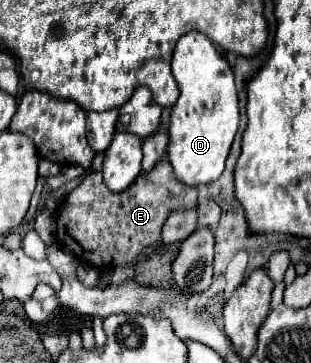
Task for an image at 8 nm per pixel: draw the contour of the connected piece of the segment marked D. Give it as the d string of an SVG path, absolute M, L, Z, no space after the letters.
M191 31L179 39L171 67L181 95L171 109L167 155L177 179L191 187L207 185L223 173L231 143L239 129L241 111L235 75L215 43L199 31Z

